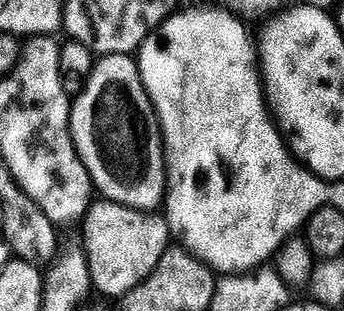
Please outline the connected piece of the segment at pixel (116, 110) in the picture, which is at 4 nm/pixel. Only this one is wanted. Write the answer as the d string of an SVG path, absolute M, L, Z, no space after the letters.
M109 54L96 61L87 87L74 99L71 107L71 139L75 141L75 151L89 172L92 187L98 193L100 190L106 201L148 212L158 211L164 205L167 196L167 152L163 148L163 128L143 83L138 61L132 55Z

